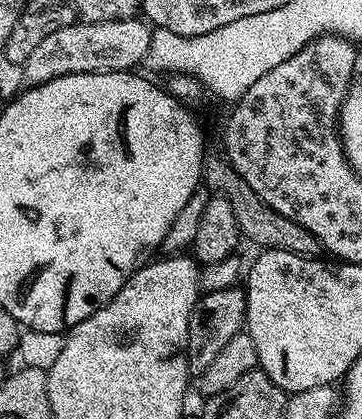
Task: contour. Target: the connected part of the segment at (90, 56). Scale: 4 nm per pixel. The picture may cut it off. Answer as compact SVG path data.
M139 17L105 22L77 20L58 32L50 32L30 56L22 63L25 83L37 86L66 74L101 74L115 70L135 71L141 65L150 48L153 27Z

